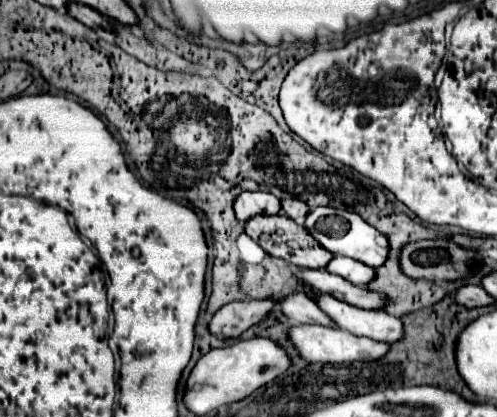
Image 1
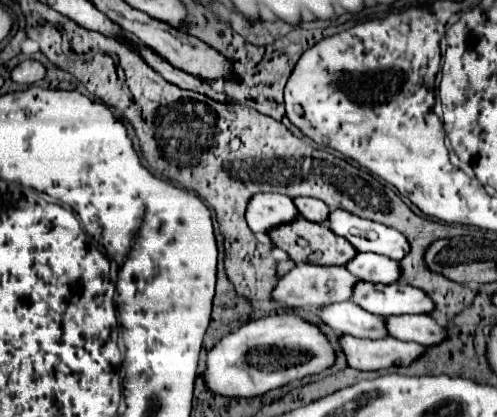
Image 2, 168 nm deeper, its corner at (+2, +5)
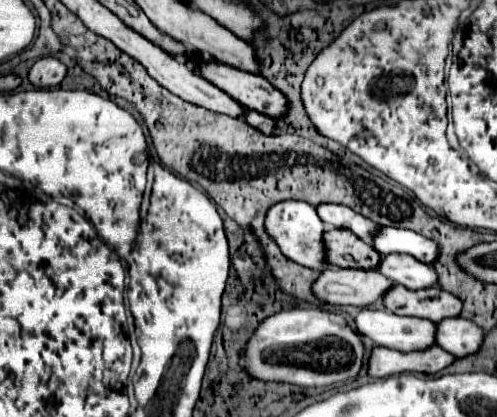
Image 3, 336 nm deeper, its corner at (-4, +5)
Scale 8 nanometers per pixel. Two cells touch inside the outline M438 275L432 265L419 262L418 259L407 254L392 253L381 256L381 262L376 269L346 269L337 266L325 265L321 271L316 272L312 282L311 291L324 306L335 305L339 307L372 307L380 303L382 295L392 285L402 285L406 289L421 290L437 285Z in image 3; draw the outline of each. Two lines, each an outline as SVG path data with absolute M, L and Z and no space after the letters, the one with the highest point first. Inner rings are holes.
M392 253L381 256L381 262L376 270L386 275L393 285L402 285L410 290L421 290L437 285L438 275L432 265L419 262L407 254Z
M325 265L321 271L316 272L312 282L311 291L318 301L324 306L335 305L339 307L372 307L380 303L382 295L392 287L393 282L386 275L380 274L378 270L346 269L337 266Z

